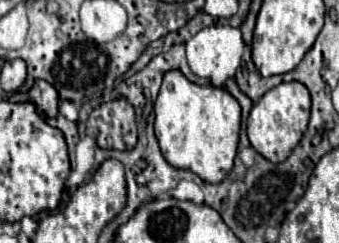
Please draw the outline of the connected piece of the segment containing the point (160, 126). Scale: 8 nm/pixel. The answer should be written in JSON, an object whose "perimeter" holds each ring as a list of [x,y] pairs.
{"perimeter":[[[169,71],[163,77],[155,101],[155,137],[169,165],[189,169],[207,183],[221,183],[233,169],[239,129],[241,107],[225,89],[189,83],[181,71]]]}

